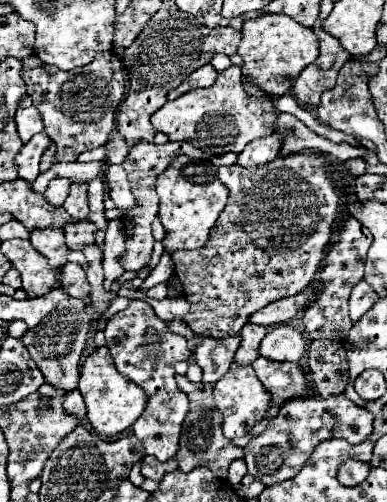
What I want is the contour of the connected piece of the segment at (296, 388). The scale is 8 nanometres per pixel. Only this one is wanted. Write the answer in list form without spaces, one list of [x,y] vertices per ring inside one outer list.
[[[256,358],[254,370],[256,370],[258,380],[262,382],[262,386],[270,394],[270,408],[264,416],[264,422],[258,422],[252,432],[252,434],[260,434],[266,428],[268,420],[274,418],[276,410],[280,410],[280,406],[288,398],[296,398],[306,390],[308,380],[306,380],[304,372],[300,370],[300,366],[294,362],[284,362],[284,364],[280,362],[278,364],[278,362],[268,362],[266,358]]]

